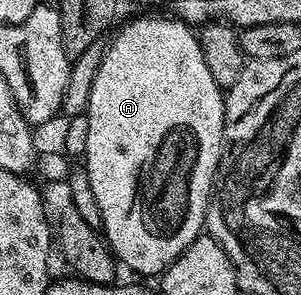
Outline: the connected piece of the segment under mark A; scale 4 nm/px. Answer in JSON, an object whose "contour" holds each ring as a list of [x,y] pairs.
{"contour":[[[174,16],[168,17],[135,17],[103,50],[103,58],[101,59],[101,67],[97,67],[97,79],[93,79],[93,91],[89,95],[89,103],[87,104],[86,117],[89,119],[89,143],[87,144],[87,152],[85,154],[85,168],[89,175],[89,183],[93,187],[93,195],[97,195],[97,207],[101,207],[101,219],[103,220],[102,236],[111,247],[115,260],[120,266],[128,265],[135,273],[144,273],[152,279],[158,278],[164,271],[168,269],[181,255],[181,251],[185,251],[185,247],[189,247],[189,243],[193,243],[193,239],[197,239],[204,232],[205,222],[207,220],[207,203],[211,199],[211,186],[215,183],[215,170],[219,168],[219,158],[223,155],[223,103],[225,100],[224,90],[219,88],[219,84],[213,79],[213,75],[209,75],[209,66],[205,63],[205,55],[201,55],[201,47],[199,46],[199,38],[196,30],[192,26],[185,24],[184,21],[176,19]]]}

